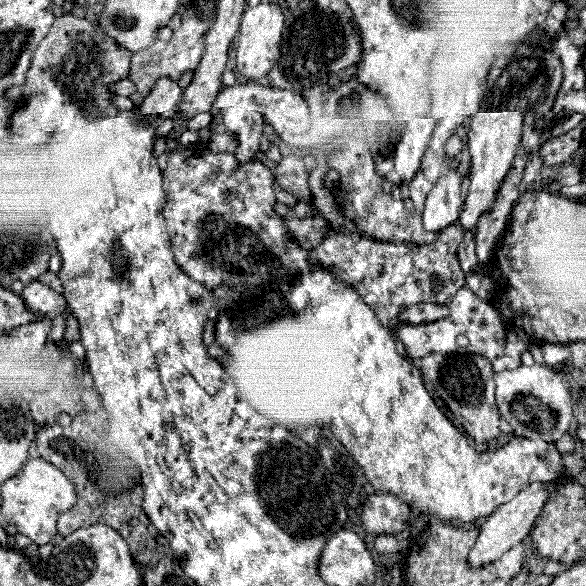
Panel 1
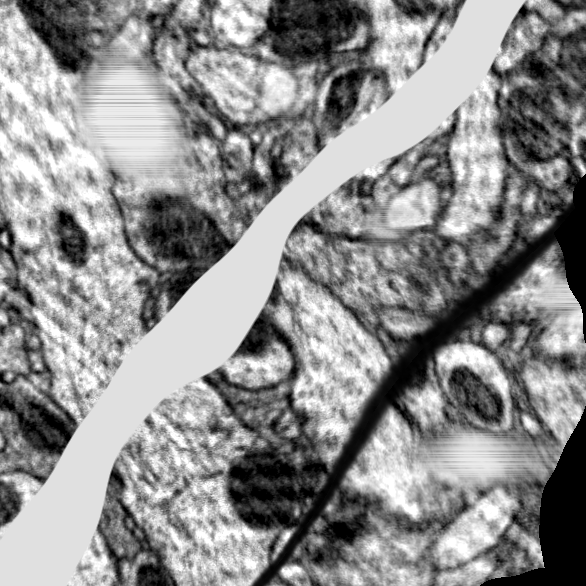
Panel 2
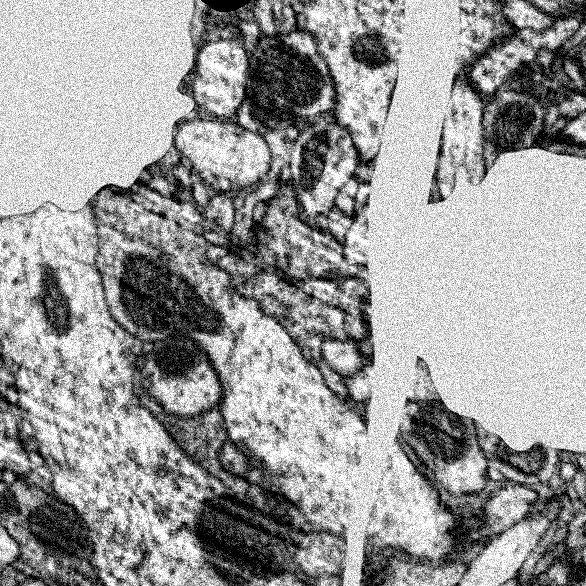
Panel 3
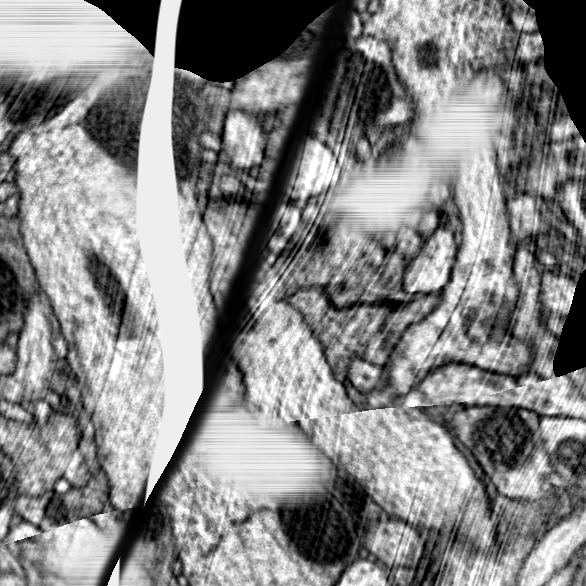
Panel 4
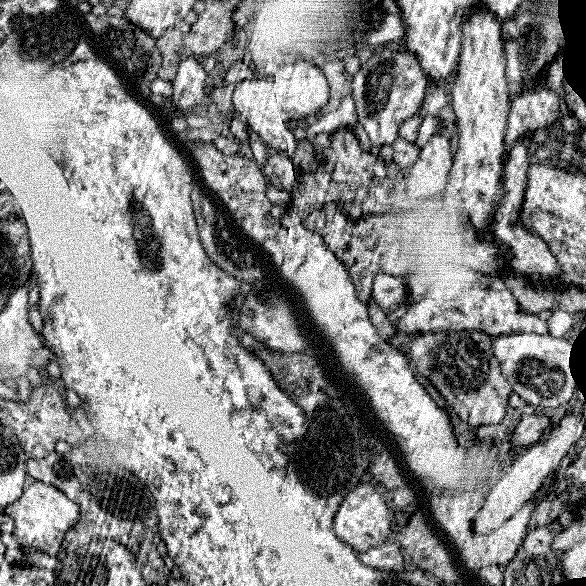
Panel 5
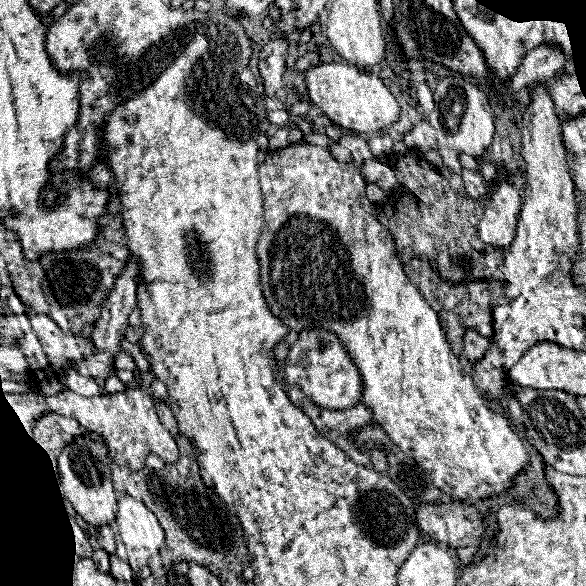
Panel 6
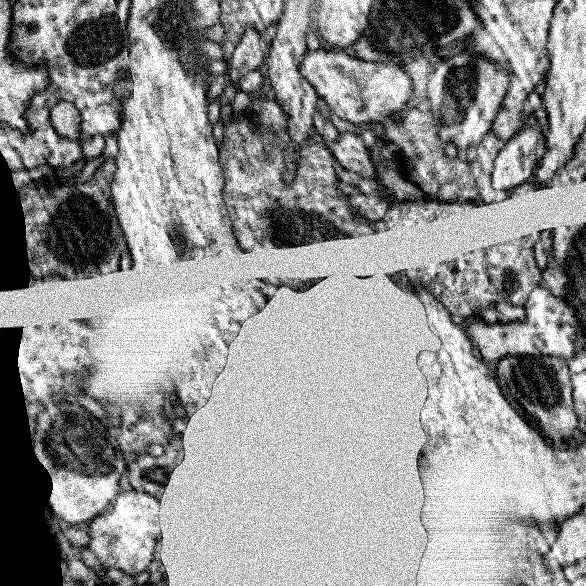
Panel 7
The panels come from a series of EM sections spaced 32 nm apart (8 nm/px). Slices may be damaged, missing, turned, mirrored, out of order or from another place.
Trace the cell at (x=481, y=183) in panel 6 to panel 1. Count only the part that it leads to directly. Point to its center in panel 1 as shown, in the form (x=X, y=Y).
(x=419, y=190)

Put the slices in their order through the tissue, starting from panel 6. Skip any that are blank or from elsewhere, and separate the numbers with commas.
6, 4, 5, 3, 2, 1, 7

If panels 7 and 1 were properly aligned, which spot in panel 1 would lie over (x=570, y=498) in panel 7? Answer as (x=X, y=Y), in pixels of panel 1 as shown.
(x=488, y=499)

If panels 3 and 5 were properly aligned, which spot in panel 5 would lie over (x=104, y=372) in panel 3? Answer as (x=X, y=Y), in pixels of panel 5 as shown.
(x=200, y=313)

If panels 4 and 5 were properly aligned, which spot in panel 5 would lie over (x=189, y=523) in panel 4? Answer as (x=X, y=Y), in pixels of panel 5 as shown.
(x=175, y=505)

